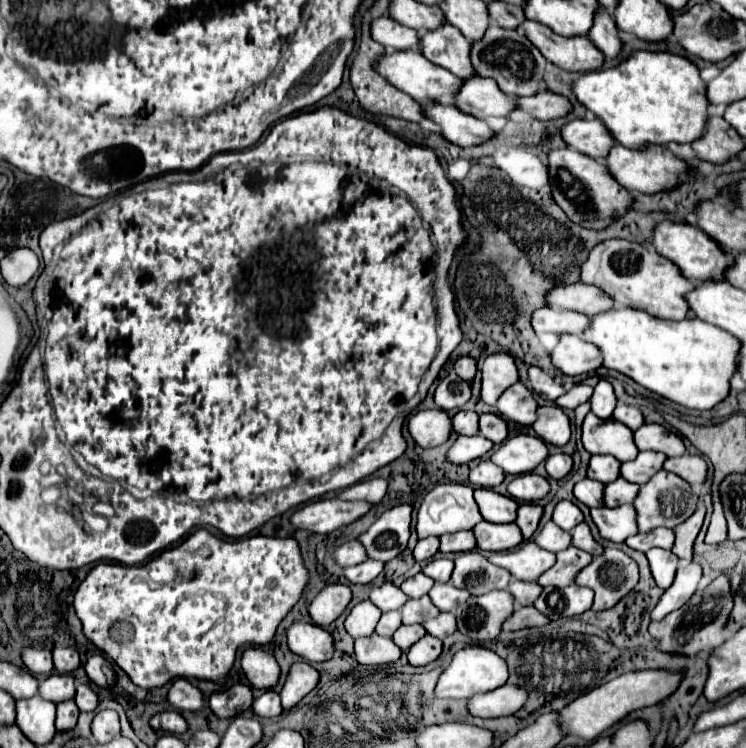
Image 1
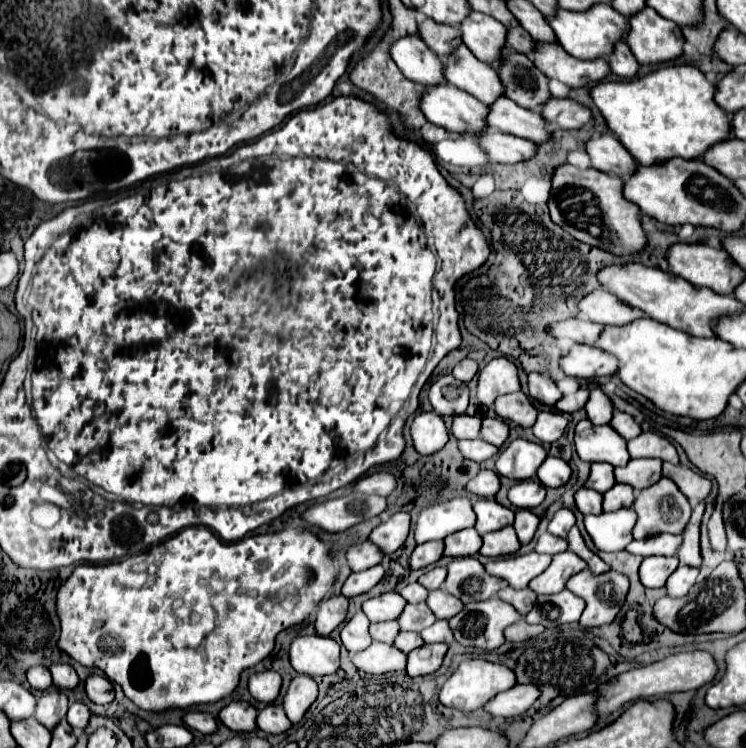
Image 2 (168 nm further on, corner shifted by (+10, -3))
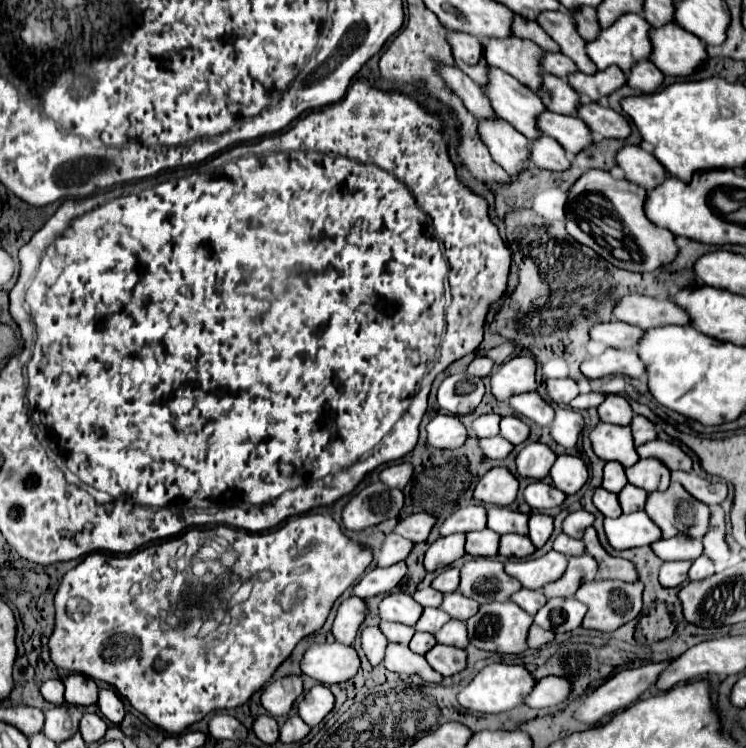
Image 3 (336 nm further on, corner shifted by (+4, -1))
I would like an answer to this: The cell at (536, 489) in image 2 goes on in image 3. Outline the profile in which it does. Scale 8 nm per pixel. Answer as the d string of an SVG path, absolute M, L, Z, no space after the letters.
M532 482L524 490L524 500L536 510L546 510L546 508L560 506L566 500L566 494L558 488L554 488L552 484Z

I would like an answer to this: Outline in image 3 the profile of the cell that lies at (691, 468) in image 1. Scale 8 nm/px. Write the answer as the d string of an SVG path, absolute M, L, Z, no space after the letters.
M672 472L672 482L680 482L694 498L706 502L708 506L722 504L726 498L724 482L710 482L706 478L700 478L694 472Z

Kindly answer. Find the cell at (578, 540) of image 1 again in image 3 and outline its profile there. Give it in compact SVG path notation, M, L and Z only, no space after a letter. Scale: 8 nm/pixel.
M590 526L582 538L586 542L586 552L598 562L598 574L604 580L622 580L622 582L636 582L638 580L638 572L634 562L626 560L626 558L618 558L618 556L610 556L600 540L596 530Z

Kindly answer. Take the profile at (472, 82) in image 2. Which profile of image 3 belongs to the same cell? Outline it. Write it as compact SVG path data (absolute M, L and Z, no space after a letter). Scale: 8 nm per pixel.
M490 68L490 82L484 90L490 96L496 114L526 134L528 140L544 136L544 132L538 130L538 116L546 112L546 106L538 94L498 68Z

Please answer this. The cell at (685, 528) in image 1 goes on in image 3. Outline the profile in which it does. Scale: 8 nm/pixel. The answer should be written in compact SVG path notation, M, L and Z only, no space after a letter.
M718 508L714 512L710 530L702 538L702 542L704 542L704 554L712 562L720 562L720 560L730 558L730 546L726 544L726 522L724 522L724 510L722 508Z

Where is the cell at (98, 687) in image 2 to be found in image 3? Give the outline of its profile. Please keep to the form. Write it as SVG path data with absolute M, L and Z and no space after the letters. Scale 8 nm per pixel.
M100 690L98 708L114 726L118 726L124 720L124 714L126 714L124 704L122 704L120 696L114 690Z

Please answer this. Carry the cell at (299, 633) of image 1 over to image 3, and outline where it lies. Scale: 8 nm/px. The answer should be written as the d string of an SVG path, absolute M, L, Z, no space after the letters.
M310 644L302 658L302 672L324 686L348 682L360 670L360 658L352 646Z

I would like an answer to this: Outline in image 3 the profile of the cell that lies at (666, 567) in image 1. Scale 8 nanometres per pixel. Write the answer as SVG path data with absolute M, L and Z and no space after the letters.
M664 562L664 566L660 568L660 584L664 588L676 588L682 582L688 580L688 570L690 570L690 562Z

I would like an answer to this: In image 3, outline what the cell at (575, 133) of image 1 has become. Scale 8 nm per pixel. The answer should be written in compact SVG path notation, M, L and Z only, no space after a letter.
M624 146L618 152L616 160L618 160L618 166L626 174L626 180L630 180L646 190L654 190L668 176L666 168L660 166L660 162L654 158L654 154L646 152L640 146Z

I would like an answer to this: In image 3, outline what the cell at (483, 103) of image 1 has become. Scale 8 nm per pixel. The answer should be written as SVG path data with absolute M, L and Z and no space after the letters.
M544 112L542 118L538 118L538 126L544 130L544 134L556 138L560 146L564 146L564 150L572 156L594 144L592 130L578 116Z

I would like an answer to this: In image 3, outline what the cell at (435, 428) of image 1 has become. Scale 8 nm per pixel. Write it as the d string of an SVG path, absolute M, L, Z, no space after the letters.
M438 414L428 424L428 444L434 448L458 448L466 442L468 430L458 416Z

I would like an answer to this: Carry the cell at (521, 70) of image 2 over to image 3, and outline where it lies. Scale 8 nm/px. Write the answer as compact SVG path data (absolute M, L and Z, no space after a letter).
M544 74L544 90L540 98L542 102L546 102L546 108L556 114L576 116L576 110L580 108L578 92L574 92L566 80L550 74Z

